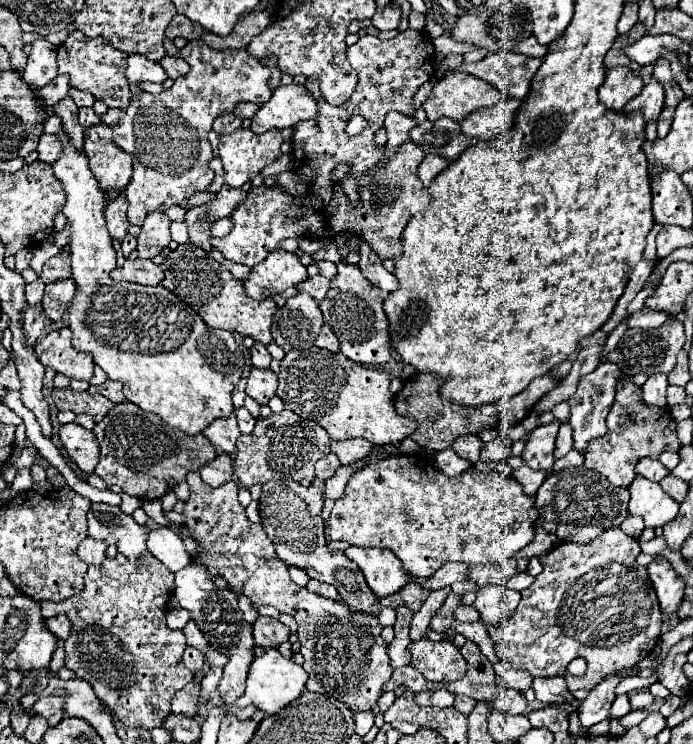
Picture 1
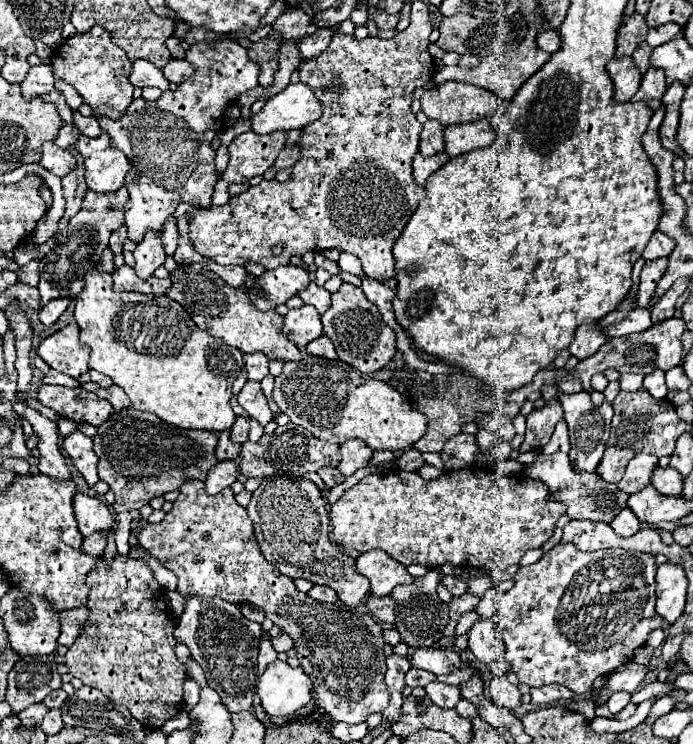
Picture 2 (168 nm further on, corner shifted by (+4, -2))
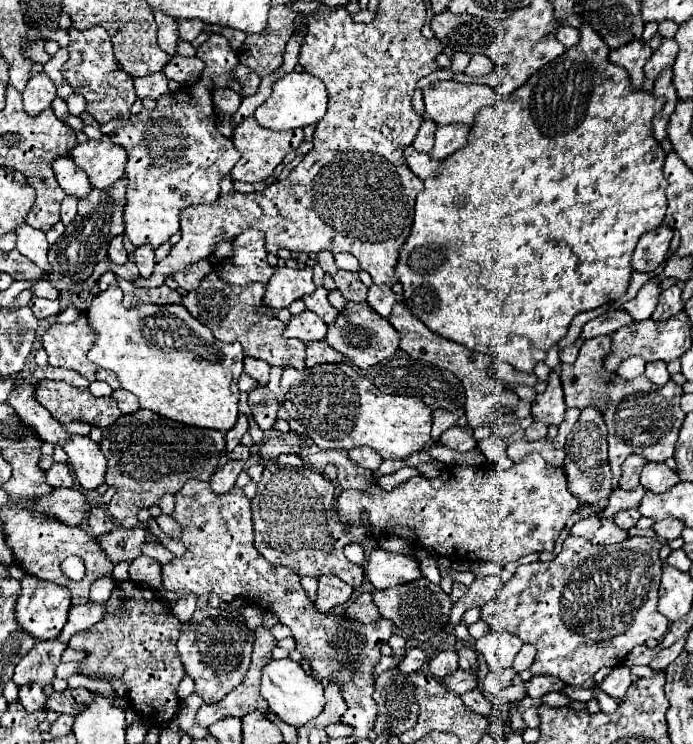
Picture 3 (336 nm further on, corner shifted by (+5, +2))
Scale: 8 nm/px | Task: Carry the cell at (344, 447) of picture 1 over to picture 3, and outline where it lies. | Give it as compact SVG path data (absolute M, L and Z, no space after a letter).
M352 448L348 452L352 456L352 460L356 460L356 464L360 464L362 468L370 468L370 470L378 470L382 464L382 456L376 454L372 448Z

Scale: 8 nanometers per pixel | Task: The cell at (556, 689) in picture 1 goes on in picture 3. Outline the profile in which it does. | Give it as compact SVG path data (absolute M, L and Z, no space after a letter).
M532 676L528 682L528 696L530 698L542 698L548 692L562 692L566 684L562 680L556 680L556 676Z

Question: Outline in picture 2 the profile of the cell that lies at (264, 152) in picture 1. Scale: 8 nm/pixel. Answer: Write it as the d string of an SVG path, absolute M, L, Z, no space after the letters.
M277 130L273 134L259 136L255 132L243 132L227 146L229 166L223 172L227 184L243 184L257 174L265 174L273 166L279 150L285 146L285 132Z

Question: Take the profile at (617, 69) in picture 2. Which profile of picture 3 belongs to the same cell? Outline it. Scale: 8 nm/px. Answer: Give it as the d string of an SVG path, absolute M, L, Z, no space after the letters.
M632 40L616 50L610 50L610 62L628 70L632 78L632 88L640 88L644 82L644 64L652 56L652 48L642 40Z

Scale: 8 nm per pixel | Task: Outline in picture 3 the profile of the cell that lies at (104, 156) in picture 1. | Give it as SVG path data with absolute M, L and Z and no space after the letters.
M102 136L100 140L88 140L86 144L78 144L70 156L76 162L76 166L80 166L80 170L88 174L90 184L94 188L108 188L124 176L126 152L108 136Z

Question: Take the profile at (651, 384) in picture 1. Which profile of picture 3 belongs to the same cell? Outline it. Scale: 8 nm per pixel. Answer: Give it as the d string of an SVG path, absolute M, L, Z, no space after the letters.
M656 360L656 362L648 362L646 364L646 376L654 382L654 384L666 384L670 380L670 374L666 370L666 362Z

